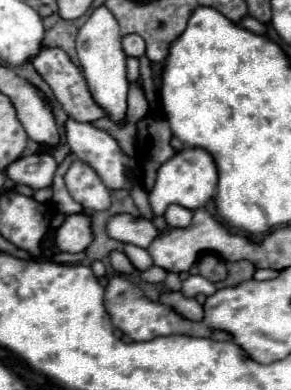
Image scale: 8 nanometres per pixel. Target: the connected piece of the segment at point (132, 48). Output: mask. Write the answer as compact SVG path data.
M129 34L123 38L123 50L127 56L143 56L145 54L145 40L139 34Z

